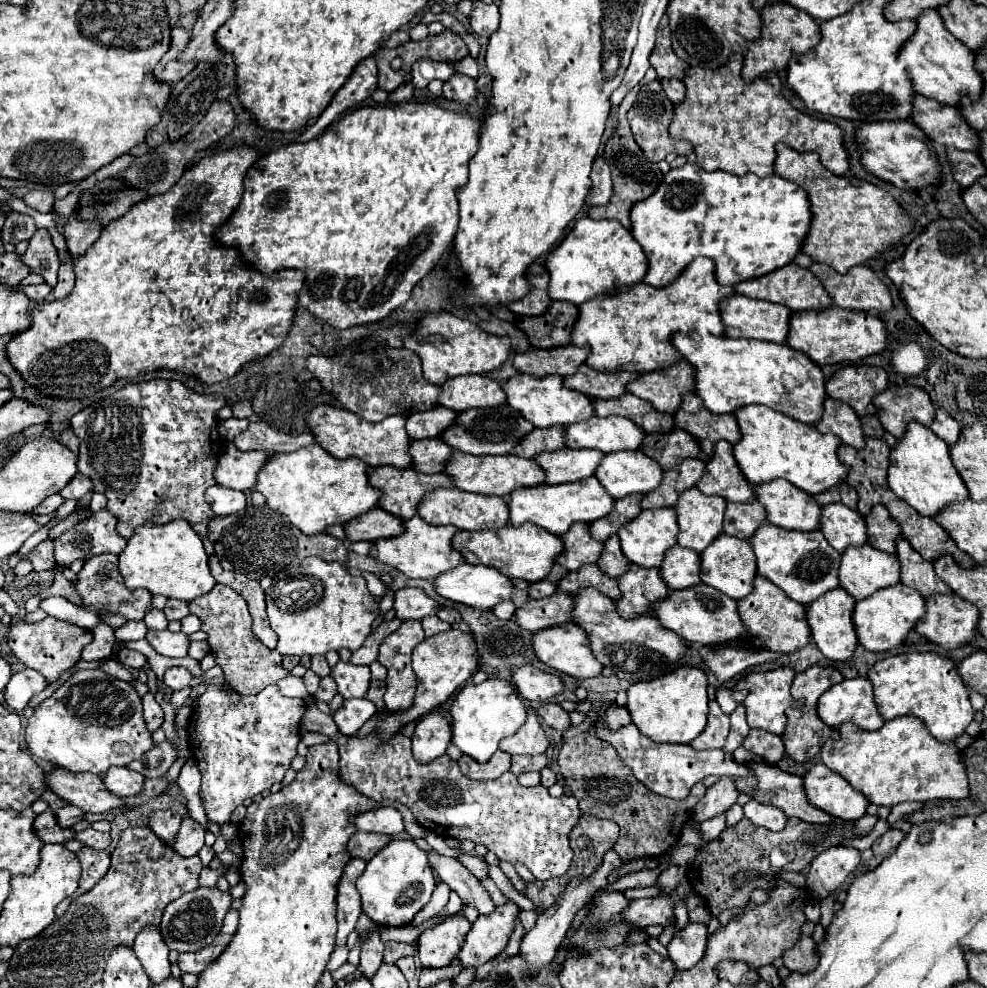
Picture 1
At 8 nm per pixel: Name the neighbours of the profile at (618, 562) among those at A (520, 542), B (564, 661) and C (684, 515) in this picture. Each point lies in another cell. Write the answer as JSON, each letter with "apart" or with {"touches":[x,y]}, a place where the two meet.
{"A":"apart","B":"apart","C":"apart"}

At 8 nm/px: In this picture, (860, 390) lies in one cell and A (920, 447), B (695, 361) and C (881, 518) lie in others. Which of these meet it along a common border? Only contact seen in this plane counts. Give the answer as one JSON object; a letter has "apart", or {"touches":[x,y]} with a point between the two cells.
{"A":"apart","B":{"touches":[824,388]},"C":"apart"}

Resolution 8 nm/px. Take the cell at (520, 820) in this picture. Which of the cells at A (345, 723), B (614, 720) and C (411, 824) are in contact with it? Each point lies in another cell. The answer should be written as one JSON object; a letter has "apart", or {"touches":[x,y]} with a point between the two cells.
{"A":{"touches":[338,728]},"B":"apart","C":{"touches":[419,822]}}

